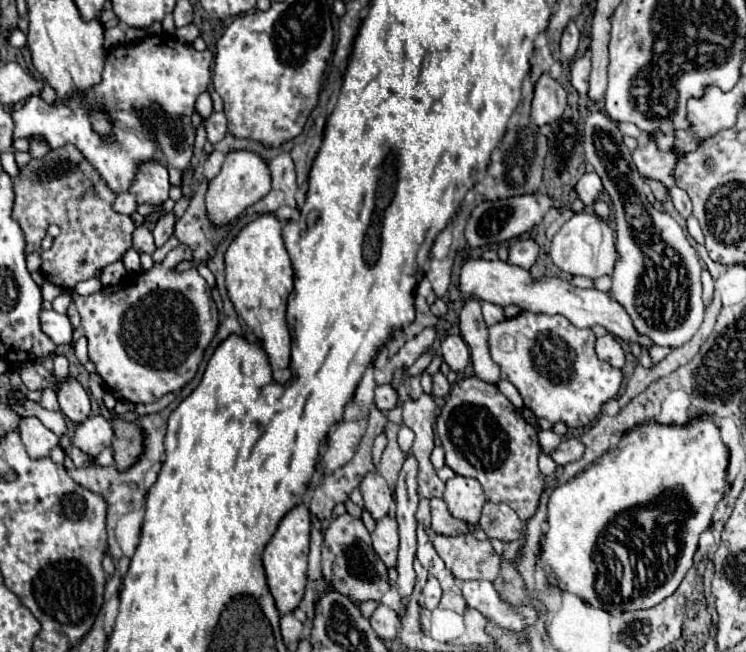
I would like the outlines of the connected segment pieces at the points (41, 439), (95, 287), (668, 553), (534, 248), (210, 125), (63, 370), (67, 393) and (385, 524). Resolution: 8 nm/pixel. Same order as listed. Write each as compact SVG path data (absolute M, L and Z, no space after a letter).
M22 418L20 420L20 438L24 442L26 452L32 458L48 456L54 446L58 446L58 436L50 432L38 418Z
M90 278L90 280L78 282L74 290L76 290L76 294L80 294L80 296L88 296L88 294L94 294L94 292L98 292L100 288L102 288L100 280L98 280L98 278Z
M698 420L694 426L664 426L664 424L642 424L632 428L628 434L622 436L620 444L606 452L602 456L602 464L590 466L570 482L558 486L548 502L548 532L544 534L542 542L542 558L546 560L548 574L558 586L564 586L566 592L576 594L580 600L590 602L596 608L602 608L606 612L614 610L646 610L656 604L660 604L664 598L668 598L678 584L682 582L684 574L692 566L692 556L698 548L698 536L704 532L710 522L712 514L716 510L716 502L724 496L724 480L726 480L726 468L728 468L728 450L720 440L718 426L712 420Z
M516 240L510 246L508 262L514 266L530 270L532 264L536 262L536 258L538 258L538 244L534 240Z
M214 112L214 114L204 122L204 128L206 128L208 142L212 142L212 144L220 142L220 140L226 136L226 116L224 116L224 112Z
M62 354L54 356L54 370L52 370L52 374L58 376L58 378L66 378L66 374L68 374L68 358L66 356L62 356Z
M74 378L62 384L62 388L58 390L58 402L62 414L72 424L82 424L90 416L90 398Z
M384 516L376 522L376 530L372 532L372 544L386 568L394 568L398 554L398 530L392 516Z

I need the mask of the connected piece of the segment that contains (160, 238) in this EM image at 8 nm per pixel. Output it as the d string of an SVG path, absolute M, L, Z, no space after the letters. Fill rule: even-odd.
M174 212L164 214L164 216L154 224L152 234L154 234L154 242L156 242L156 246L162 246L162 244L174 234L174 224L176 224L176 216L174 216Z

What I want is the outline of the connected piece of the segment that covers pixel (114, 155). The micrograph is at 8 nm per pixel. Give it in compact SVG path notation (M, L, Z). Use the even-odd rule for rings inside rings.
M148 36L138 44L122 44L108 52L102 82L90 88L90 92L66 100L66 104L56 100L54 106L48 106L40 96L32 96L24 106L14 110L14 138L32 138L34 134L40 134L50 148L60 148L68 142L76 144L106 184L118 194L130 188L138 162L154 158L168 166L170 182L180 184L180 174L190 166L192 158L194 128L190 116L194 114L194 100L210 84L210 64L212 52L196 52L176 38ZM162 102L168 102L166 112L162 112ZM90 108L104 108L110 112L114 124L112 140L102 140L92 130L88 120ZM156 134L166 134L166 140L158 142ZM170 134L174 134L174 138ZM186 140L188 146L182 148Z

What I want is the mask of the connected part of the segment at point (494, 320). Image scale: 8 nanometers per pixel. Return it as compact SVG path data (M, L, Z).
M482 302L482 314L484 314L484 322L486 322L488 326L498 324L498 322L504 320L502 308L496 306L496 304L490 304L490 302Z

